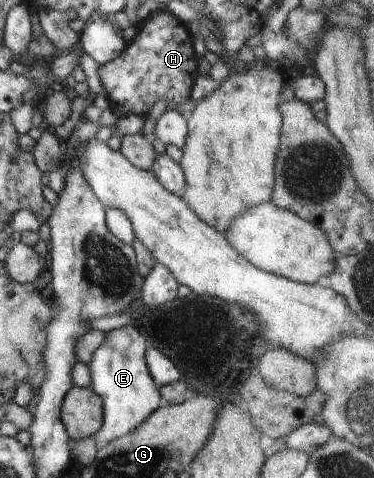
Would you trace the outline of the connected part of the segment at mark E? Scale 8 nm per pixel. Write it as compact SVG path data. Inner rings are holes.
M130 325L114 329L104 333L104 341L87 364L91 377L90 387L103 401L102 427L94 435L100 445L132 433L163 403L159 387L154 383L146 365L145 353L149 345L144 332L140 335L138 329Z

